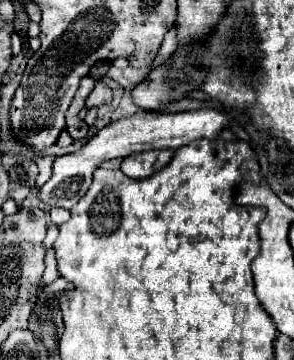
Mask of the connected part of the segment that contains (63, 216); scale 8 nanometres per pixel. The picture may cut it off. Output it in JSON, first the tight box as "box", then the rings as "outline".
{"box":[50,207,70,226],"outline":[[[52,207],[50,210],[50,221],[57,226],[61,226],[63,222],[68,221],[70,216],[70,210],[63,207]]]}

